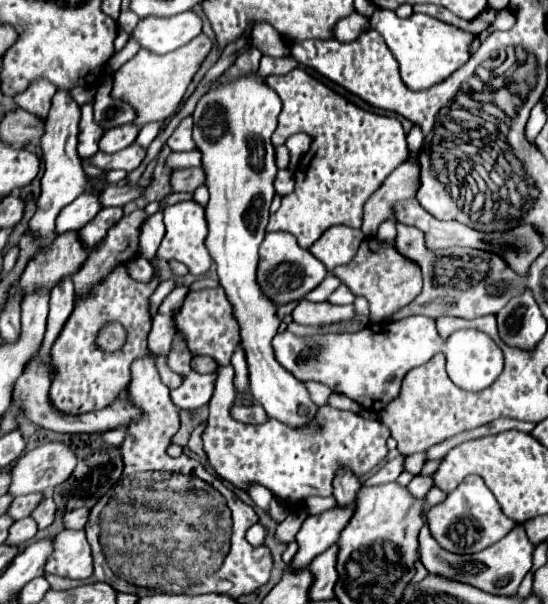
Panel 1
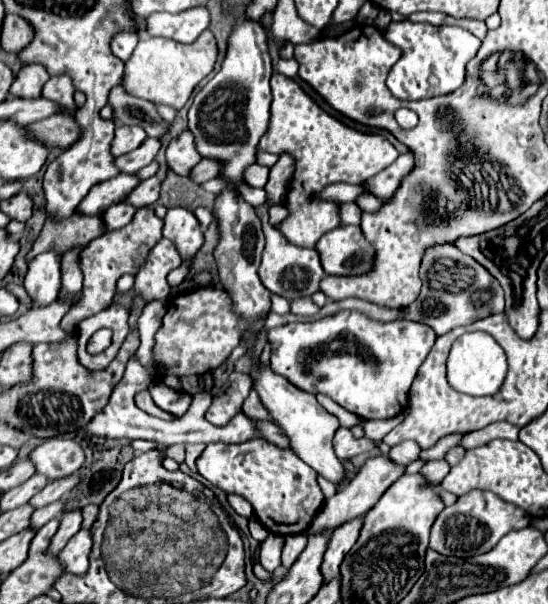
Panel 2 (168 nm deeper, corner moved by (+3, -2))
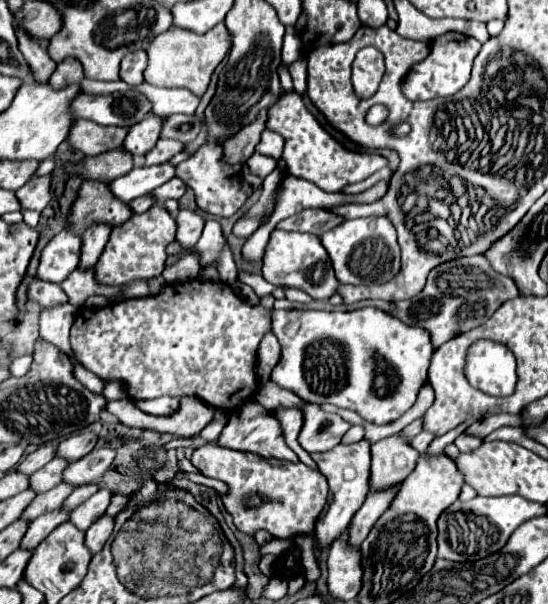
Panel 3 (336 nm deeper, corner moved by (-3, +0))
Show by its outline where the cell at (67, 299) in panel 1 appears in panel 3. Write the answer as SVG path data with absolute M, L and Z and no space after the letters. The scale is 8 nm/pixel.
M94 224L82 234L82 256L80 256L80 268L94 266L110 238L112 226L106 224Z

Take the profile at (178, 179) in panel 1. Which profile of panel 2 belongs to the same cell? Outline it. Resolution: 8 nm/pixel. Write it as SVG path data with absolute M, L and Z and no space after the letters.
M200 160L196 164L196 168L192 168L190 172L190 180L196 184L202 184L206 180L212 180L220 174L220 164L216 160Z

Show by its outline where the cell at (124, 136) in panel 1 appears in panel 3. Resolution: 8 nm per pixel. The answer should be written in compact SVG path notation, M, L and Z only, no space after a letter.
M148 114L142 122L134 124L130 128L126 140L124 140L126 150L130 154L134 154L136 158L148 154L156 146L156 142L160 140L162 124L164 124L164 118L162 116L156 116L156 114Z

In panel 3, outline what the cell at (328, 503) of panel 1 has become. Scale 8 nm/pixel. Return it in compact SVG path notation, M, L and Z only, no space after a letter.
M278 408L276 414L278 414L280 426L282 426L282 430L284 430L286 444L296 452L296 456L300 458L300 462L304 462L304 464L310 466L310 468L317 469L317 465L314 464L314 460L310 458L310 454L298 444L298 434L300 434L302 424L304 424L304 414L302 414L302 410L298 410L298 408Z

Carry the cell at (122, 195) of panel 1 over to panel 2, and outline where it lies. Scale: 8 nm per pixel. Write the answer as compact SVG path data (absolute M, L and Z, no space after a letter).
M156 176L140 182L130 194L128 198L124 198L124 202L132 204L134 208L140 208L140 206L150 206L158 200L160 196L160 180Z

